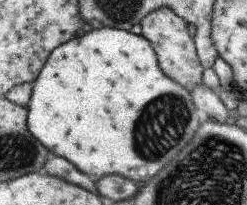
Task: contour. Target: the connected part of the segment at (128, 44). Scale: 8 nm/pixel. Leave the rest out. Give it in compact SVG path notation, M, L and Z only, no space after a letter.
M124 28L93 29L84 36L74 38L72 41L61 45L54 51L49 62L45 65L41 77L33 82L33 96L29 108L29 128L39 140L42 140L42 143L45 143L51 149L52 154L69 159L78 169L97 179L110 174L118 174L134 180L139 185L150 182L150 179L154 179L168 163L178 159L180 151L194 141L194 137L196 137L196 133L202 125L202 119L200 119L202 113L200 113L194 101L193 92L166 75L155 45L146 36L136 35L136 33Z

